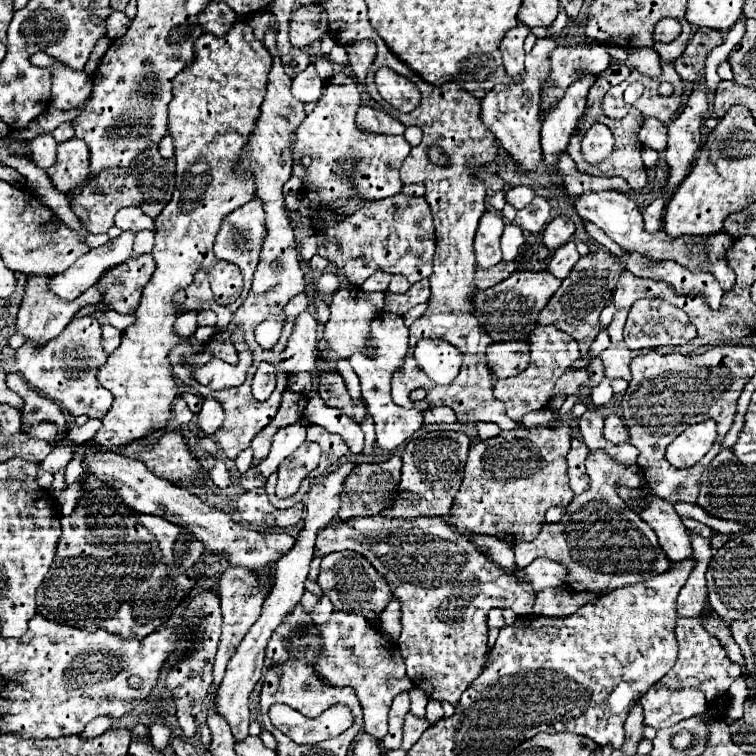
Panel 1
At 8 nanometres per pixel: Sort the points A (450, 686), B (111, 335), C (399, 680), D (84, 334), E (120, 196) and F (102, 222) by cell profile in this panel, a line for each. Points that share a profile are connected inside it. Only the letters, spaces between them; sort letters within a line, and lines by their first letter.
A
B
C
D
E F

